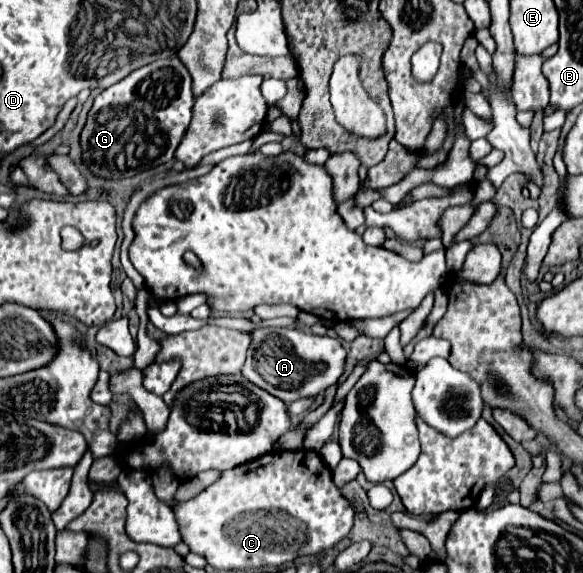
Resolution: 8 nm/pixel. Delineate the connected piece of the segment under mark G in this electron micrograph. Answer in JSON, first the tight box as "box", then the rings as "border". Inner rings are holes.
{"box":[81,55,195,179],"border":[[[177,55],[155,61],[151,65],[145,65],[143,69],[137,69],[135,73],[129,73],[123,81],[107,87],[95,97],[93,109],[89,111],[87,123],[81,133],[83,163],[87,165],[91,173],[99,177],[123,179],[123,177],[133,177],[141,171],[147,171],[171,161],[177,145],[181,143],[189,127],[193,103],[195,103],[195,97],[191,91],[191,75]]]}

